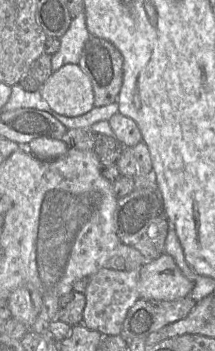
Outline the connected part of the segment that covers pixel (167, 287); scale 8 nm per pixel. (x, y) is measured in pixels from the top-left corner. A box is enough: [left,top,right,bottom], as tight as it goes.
[139,253,194,300]

